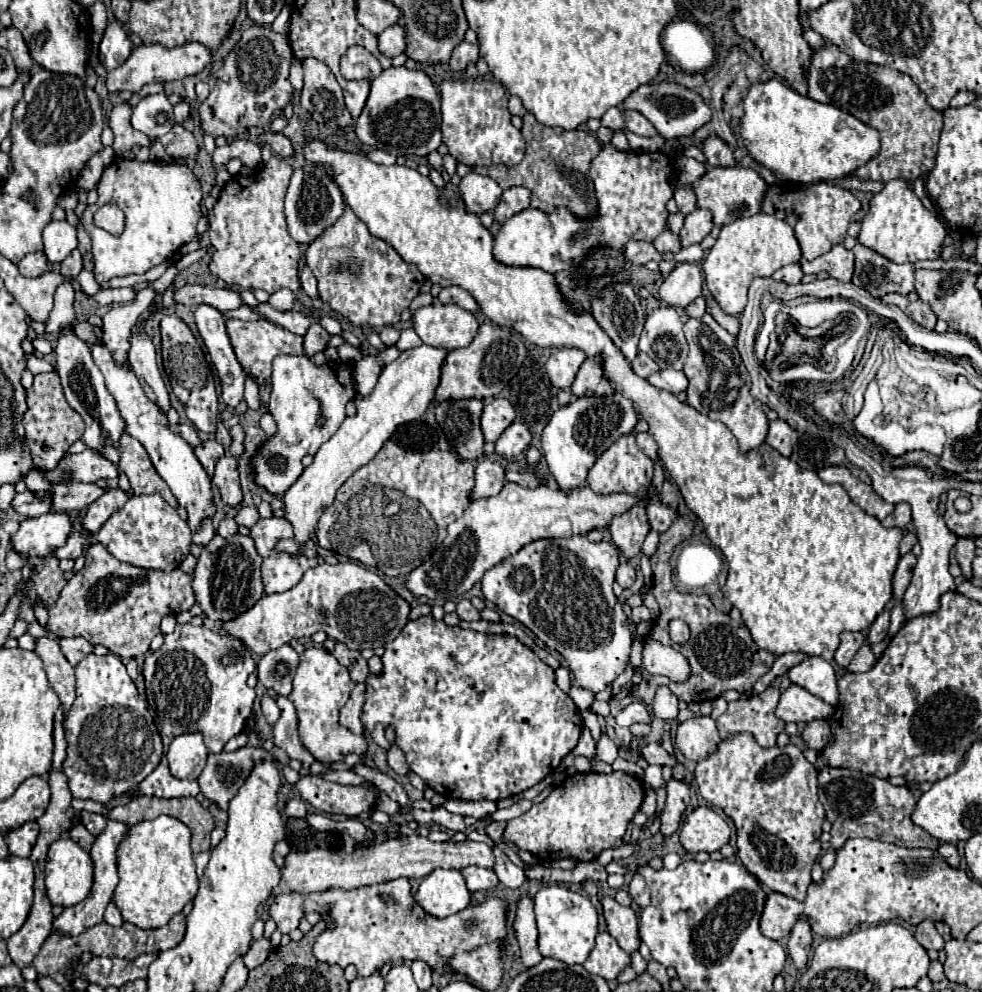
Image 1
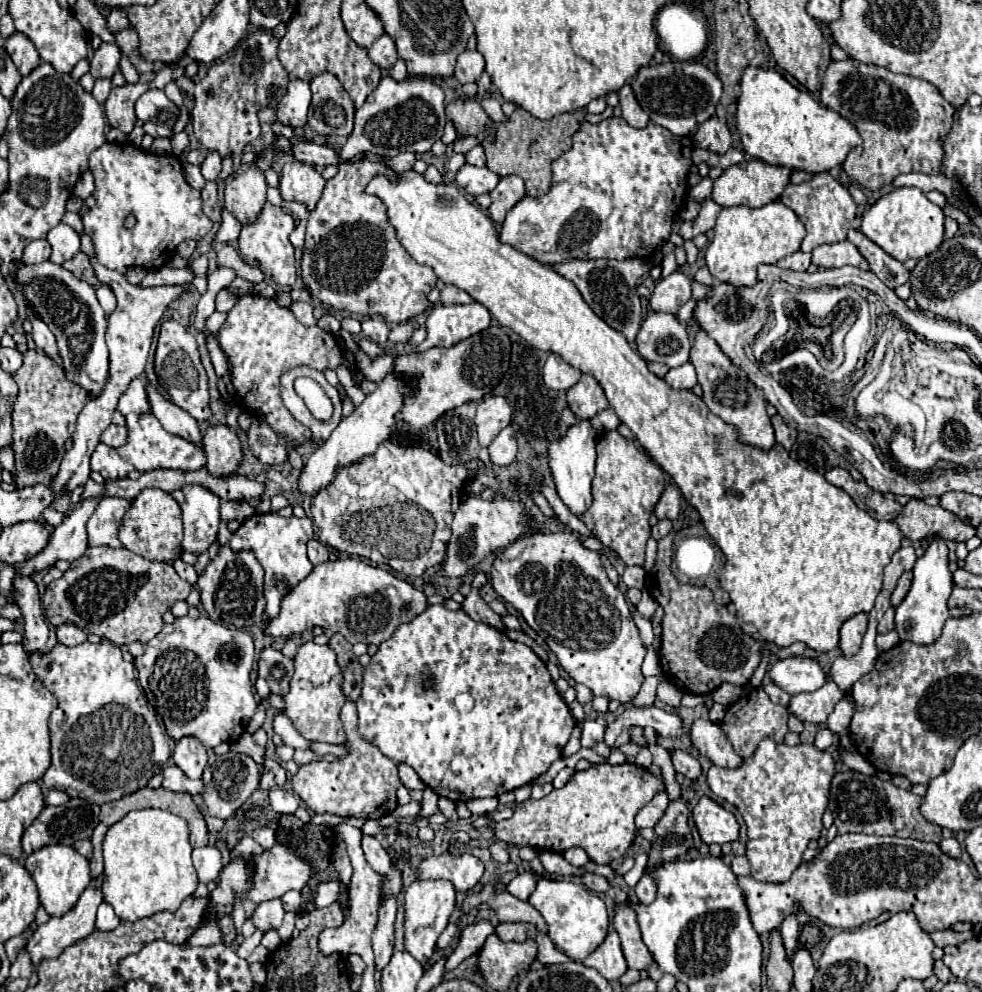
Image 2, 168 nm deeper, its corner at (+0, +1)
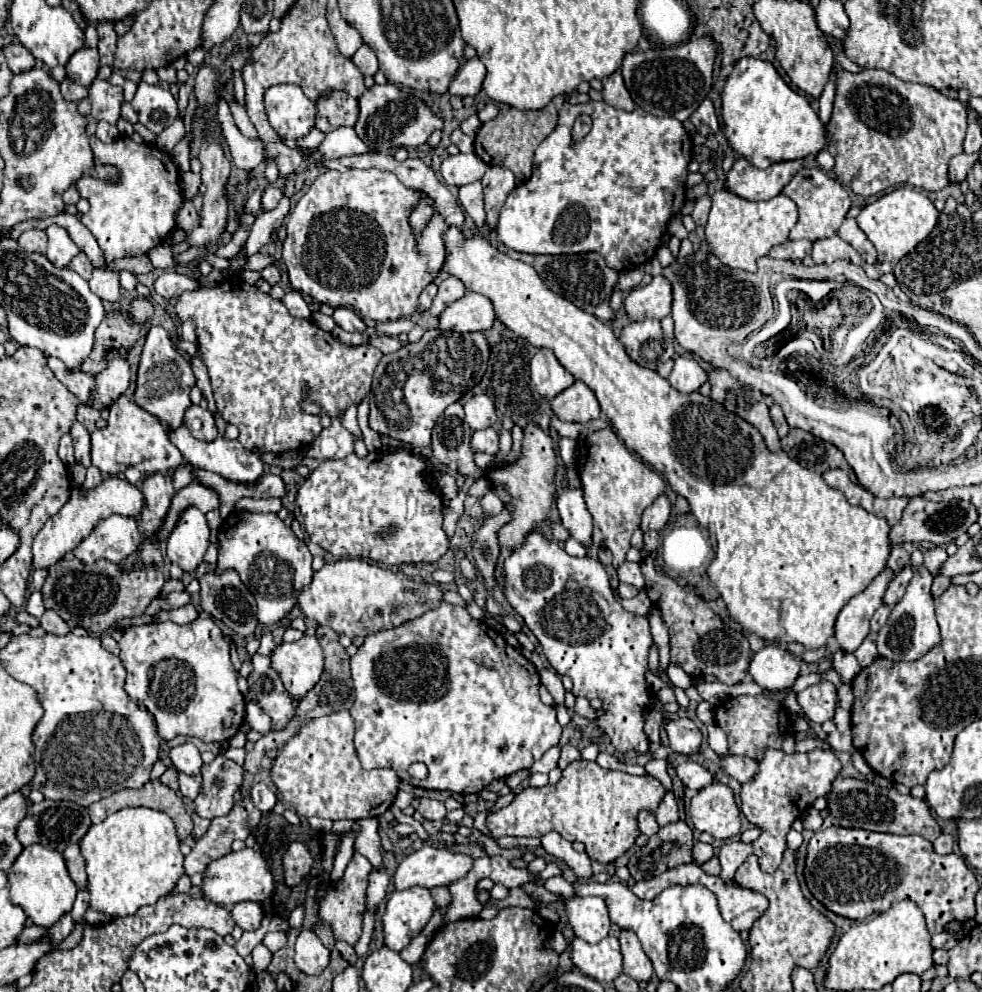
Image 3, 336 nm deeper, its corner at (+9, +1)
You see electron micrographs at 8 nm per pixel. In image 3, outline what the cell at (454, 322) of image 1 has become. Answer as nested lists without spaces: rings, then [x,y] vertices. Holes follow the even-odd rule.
[[[466,293],[462,299],[454,301],[438,319],[440,329],[448,331],[488,331],[494,325],[496,311],[488,297],[480,293]]]

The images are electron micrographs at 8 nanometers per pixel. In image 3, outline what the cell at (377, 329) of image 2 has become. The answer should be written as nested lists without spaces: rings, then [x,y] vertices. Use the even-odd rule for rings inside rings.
[[[338,307],[332,315],[332,319],[336,321],[338,327],[342,327],[344,331],[364,331],[366,325],[364,321],[352,311],[352,309],[346,309],[346,307]]]

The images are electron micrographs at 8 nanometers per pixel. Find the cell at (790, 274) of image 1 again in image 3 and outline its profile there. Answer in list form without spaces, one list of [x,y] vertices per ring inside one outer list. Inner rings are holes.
[[[802,239],[802,241],[786,241],[786,243],[780,243],[776,247],[770,249],[770,257],[774,259],[790,259],[790,261],[796,261],[796,259],[804,259],[804,255],[810,255],[812,251],[812,241],[808,239]]]

